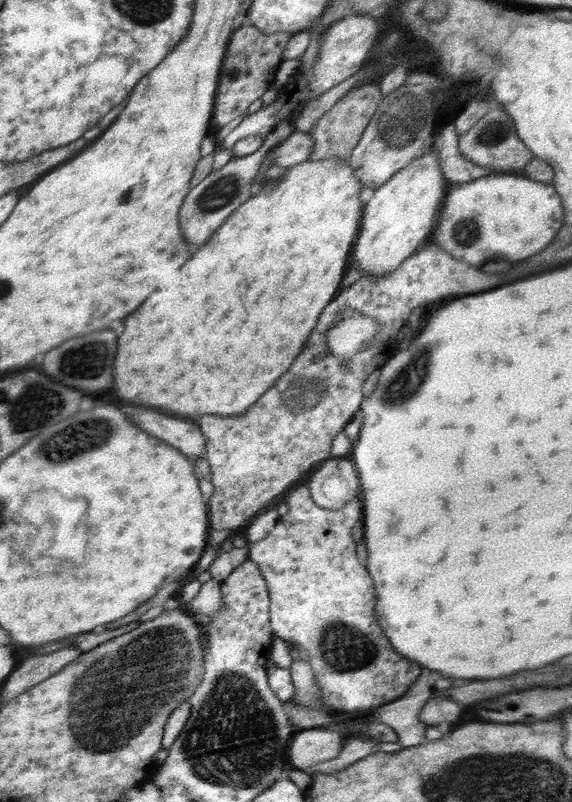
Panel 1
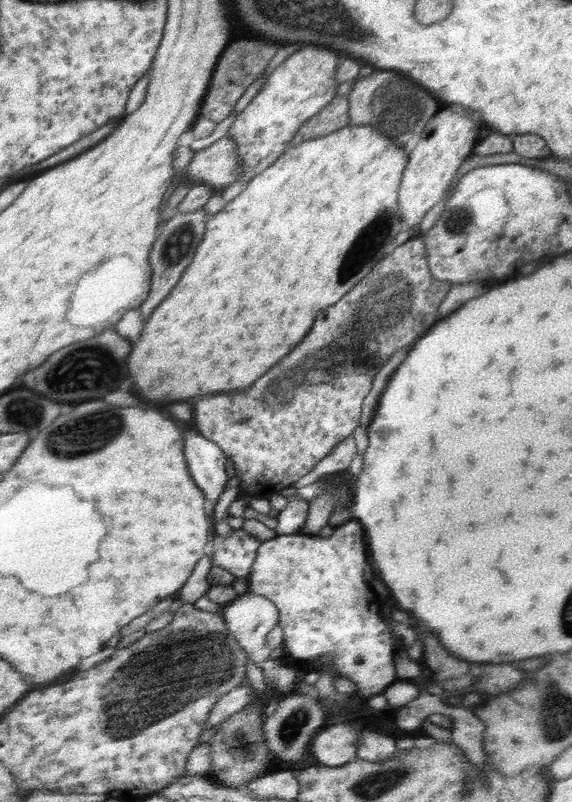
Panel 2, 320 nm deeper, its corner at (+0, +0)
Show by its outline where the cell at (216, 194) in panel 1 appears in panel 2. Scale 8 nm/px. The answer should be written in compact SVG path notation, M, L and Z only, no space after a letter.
M200 208L194 212L177 212L171 213L170 219L166 225L161 227L160 237L155 243L151 252L151 267L153 270L152 278L152 298L148 298L148 302L144 302L144 306L140 306L142 318L144 322L150 318L150 314L156 310L156 306L170 294L170 290L176 286L176 282L180 280L180 274L188 268L188 264L192 262L195 252L206 236L207 222L210 215L205 215L204 209Z

